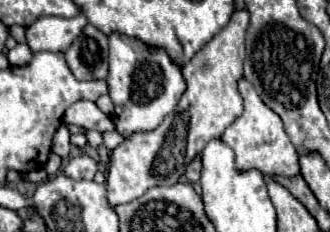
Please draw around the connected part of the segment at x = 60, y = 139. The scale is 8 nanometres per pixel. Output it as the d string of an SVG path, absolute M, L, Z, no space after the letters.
M61 124L59 130L57 130L55 136L53 136L53 148L51 148L51 152L55 152L55 154L59 154L61 158L65 158L65 156L69 154L69 148L71 148L71 144L69 144L67 124Z

